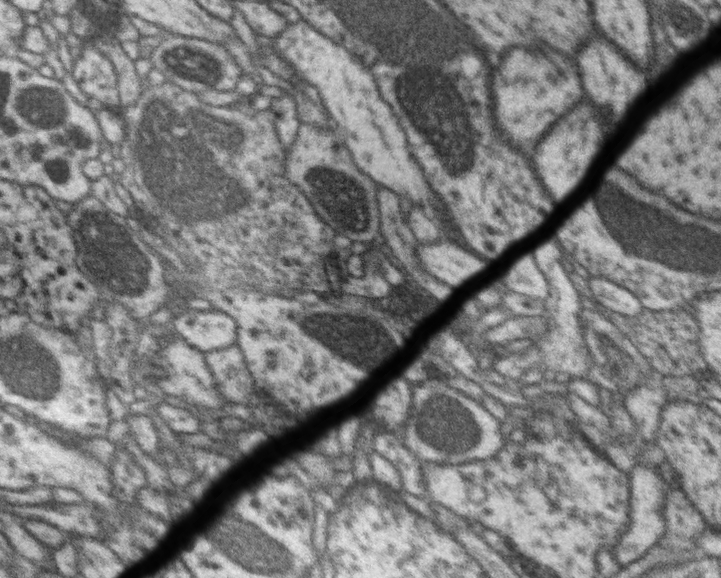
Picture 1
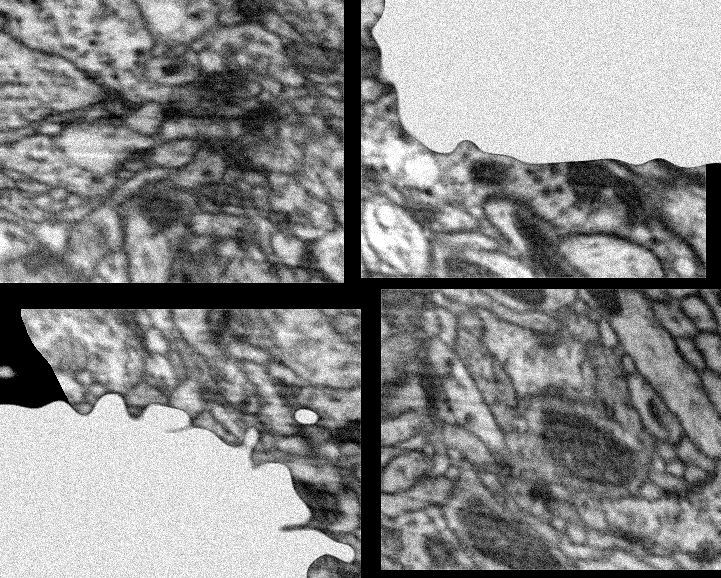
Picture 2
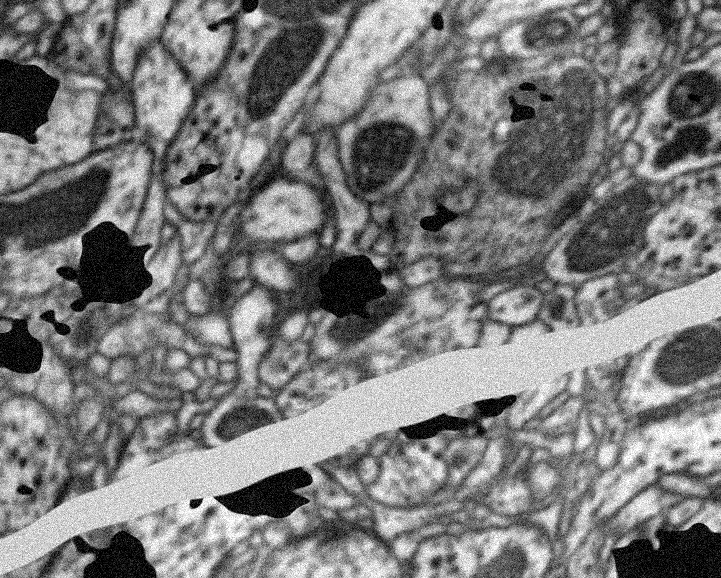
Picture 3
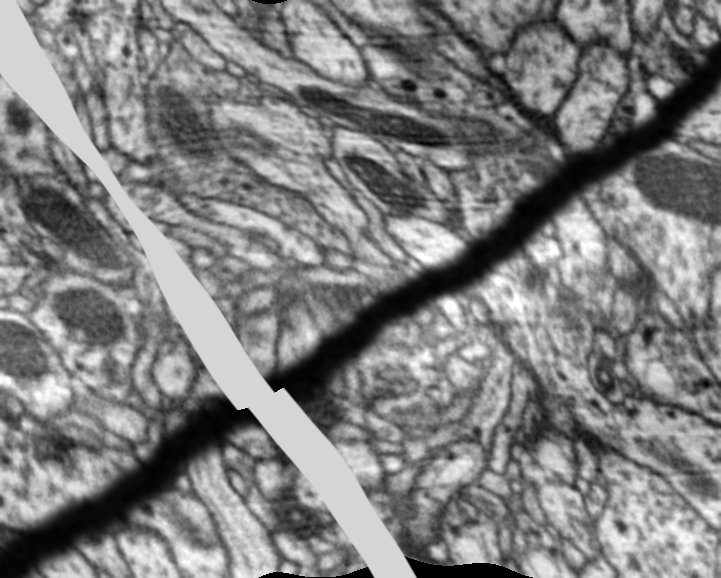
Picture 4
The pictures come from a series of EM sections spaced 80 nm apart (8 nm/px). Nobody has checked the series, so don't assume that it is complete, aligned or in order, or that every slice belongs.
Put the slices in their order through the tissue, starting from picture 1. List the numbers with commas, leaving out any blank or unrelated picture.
1, 3, 2, 4

